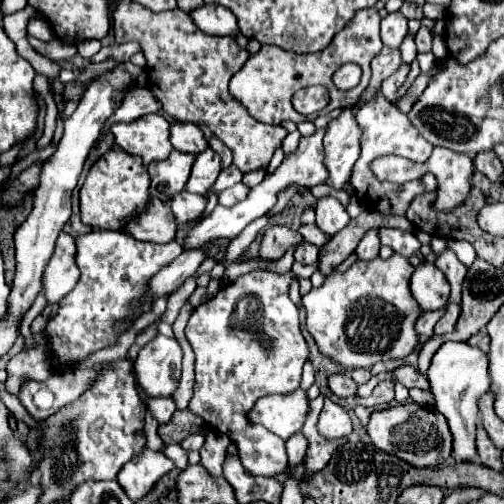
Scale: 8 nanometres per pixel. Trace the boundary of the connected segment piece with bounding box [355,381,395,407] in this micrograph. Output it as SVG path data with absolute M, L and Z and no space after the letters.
M381 381L373 393L365 399L361 397L355 397L355 403L359 405L365 405L365 407L377 407L377 405L385 405L385 403L391 403L395 399L395 391L393 391L395 383L393 381Z

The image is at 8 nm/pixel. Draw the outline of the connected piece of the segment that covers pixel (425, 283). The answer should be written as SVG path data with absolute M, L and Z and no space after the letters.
M421 263L411 277L411 295L421 311L437 311L447 305L449 283L433 263Z

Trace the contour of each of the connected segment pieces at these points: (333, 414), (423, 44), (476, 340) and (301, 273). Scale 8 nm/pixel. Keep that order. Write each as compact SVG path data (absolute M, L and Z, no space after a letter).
M325 399L323 411L319 415L317 429L329 441L343 439L343 437L351 435L351 419L349 419L349 415L345 413L343 407L333 403L331 399Z
M421 25L415 37L417 51L419 53L428 53L432 51L433 34L428 32L428 29Z
M481 329L477 335L473 335L473 337L469 337L469 341L467 341L469 345L473 345L473 347L477 347L477 349L481 349L483 353L487 353L489 351L489 335L487 335L487 331L485 329Z
M294 261L292 271L300 278L310 278L311 275L318 270L319 261L315 265L303 265Z

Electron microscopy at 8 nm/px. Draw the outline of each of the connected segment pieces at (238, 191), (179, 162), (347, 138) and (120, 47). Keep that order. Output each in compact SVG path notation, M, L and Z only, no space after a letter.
M237 183L235 187L229 187L229 189L221 191L221 193L217 193L217 201L223 207L231 207L231 205L243 201L247 197L247 193L249 193L249 189L243 183Z
M173 149L169 159L151 163L147 167L149 175L151 175L151 195L161 199L163 203L169 203L173 199L173 195L183 191L183 187L189 179L193 161L195 161L193 155L179 153Z
M345 109L337 119L333 119L327 125L323 147L325 147L325 167L329 171L329 179L325 179L325 185L343 189L343 185L349 181L353 163L357 161L361 151L359 137L361 129L357 127L351 109Z
M137 42L103 46L97 54L91 57L90 61L92 63L101 63L107 60L114 60L122 63L130 60L133 54L141 50L141 46Z

